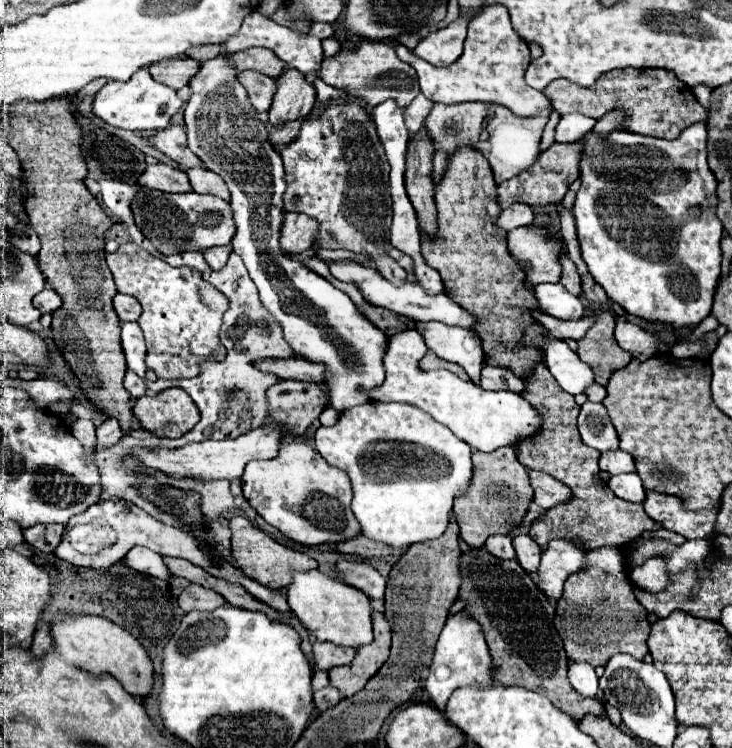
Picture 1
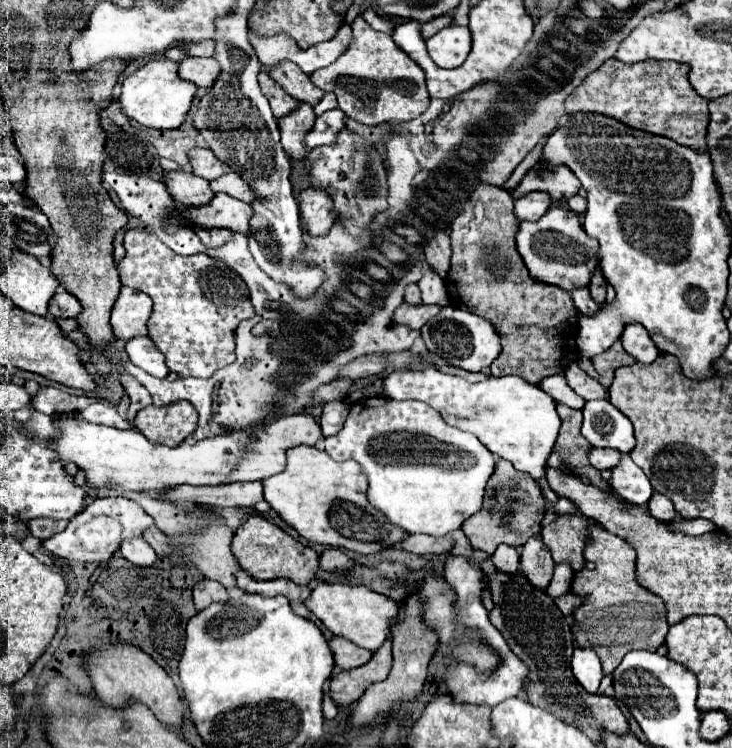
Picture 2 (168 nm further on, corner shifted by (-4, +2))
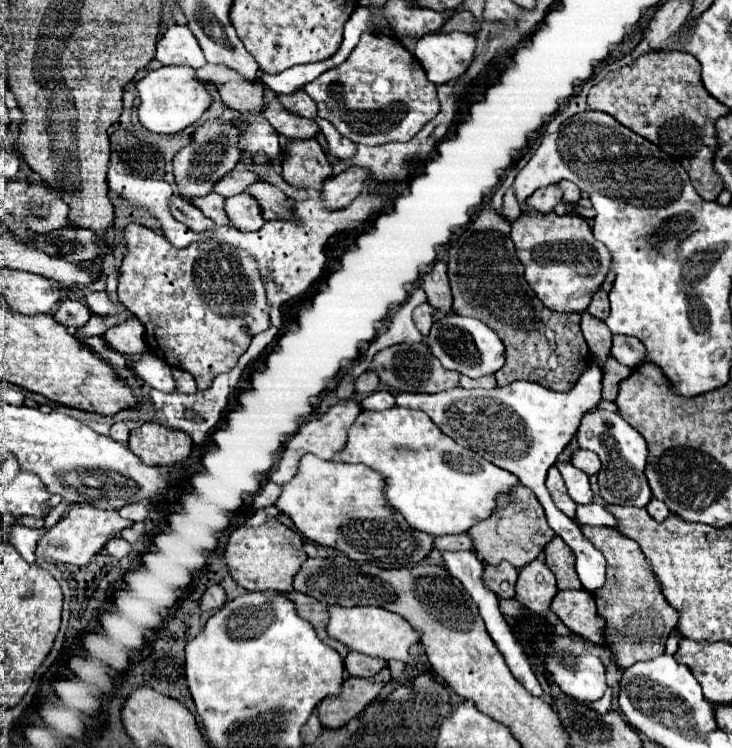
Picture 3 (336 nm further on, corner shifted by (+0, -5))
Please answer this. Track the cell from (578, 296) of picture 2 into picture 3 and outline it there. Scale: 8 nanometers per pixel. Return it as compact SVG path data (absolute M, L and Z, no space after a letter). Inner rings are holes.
M589 312L581 314L581 330L583 330L583 336L589 344L595 364L599 368L603 368L603 360L607 360L609 348L611 348L611 336L613 336L611 330L607 328L605 322L591 318Z

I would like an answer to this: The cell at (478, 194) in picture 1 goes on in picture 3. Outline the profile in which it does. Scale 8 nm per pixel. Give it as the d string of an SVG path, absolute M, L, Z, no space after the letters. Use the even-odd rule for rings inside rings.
M485 206L463 234L463 244L449 248L449 282L453 292L453 312L485 322L499 334L505 346L505 366L495 372L497 386L515 380L529 380L551 390L567 392L589 366L589 348L581 334L579 314L559 314L545 310L523 276L523 264L515 256L509 236L511 222Z

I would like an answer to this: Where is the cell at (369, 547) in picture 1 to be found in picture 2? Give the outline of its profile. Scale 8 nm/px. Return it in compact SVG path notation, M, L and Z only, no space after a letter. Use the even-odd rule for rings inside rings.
M409 535L397 547L401 547L407 553L429 557L429 555L443 553L443 551L451 549L453 539L449 539L449 537L431 537L431 535Z

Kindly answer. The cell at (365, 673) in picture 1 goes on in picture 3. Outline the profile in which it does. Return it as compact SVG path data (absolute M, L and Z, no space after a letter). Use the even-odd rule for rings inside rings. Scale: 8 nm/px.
M383 668L373 678L347 678L339 696L325 698L319 706L319 720L325 728L343 728L351 718L359 716L367 704L371 704L383 686L391 680L389 668Z

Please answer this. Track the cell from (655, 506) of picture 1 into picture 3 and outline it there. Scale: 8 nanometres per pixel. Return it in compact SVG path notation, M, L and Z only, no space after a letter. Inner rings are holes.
M651 498L651 502L647 504L647 512L657 520L663 522L669 516L669 508L665 506L665 502L659 502L657 498Z

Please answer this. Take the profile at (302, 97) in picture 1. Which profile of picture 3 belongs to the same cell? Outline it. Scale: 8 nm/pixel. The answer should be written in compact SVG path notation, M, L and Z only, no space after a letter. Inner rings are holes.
M315 138L291 140L285 144L285 158L281 164L283 178L295 188L311 188L321 192L325 180L333 178L331 162Z

